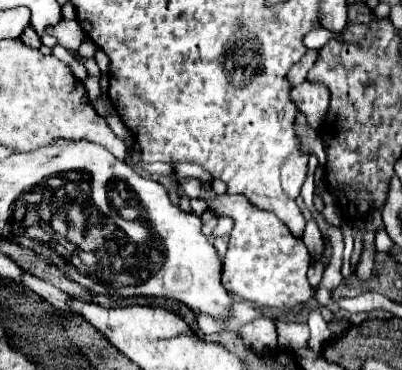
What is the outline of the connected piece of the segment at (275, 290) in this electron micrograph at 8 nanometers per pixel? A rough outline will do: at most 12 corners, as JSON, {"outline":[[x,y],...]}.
{"outline":[[170,163],[190,199],[234,219],[222,283],[260,307],[314,297],[304,241],[244,195],[216,195]]}

